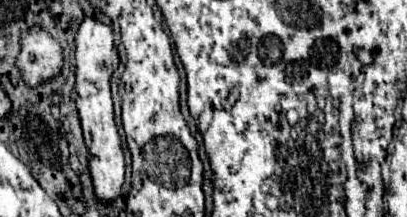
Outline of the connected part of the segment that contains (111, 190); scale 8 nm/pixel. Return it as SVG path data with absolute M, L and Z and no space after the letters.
M85 17L81 23L77 37L77 111L81 117L81 127L83 127L83 137L85 143L91 151L89 159L89 169L95 185L95 195L101 201L113 201L121 193L123 185L123 175L125 175L125 155L121 147L121 137L115 125L115 113L113 113L113 101L111 101L111 77L113 71L119 67L119 53L115 49L115 31L111 25L105 25L97 19Z

